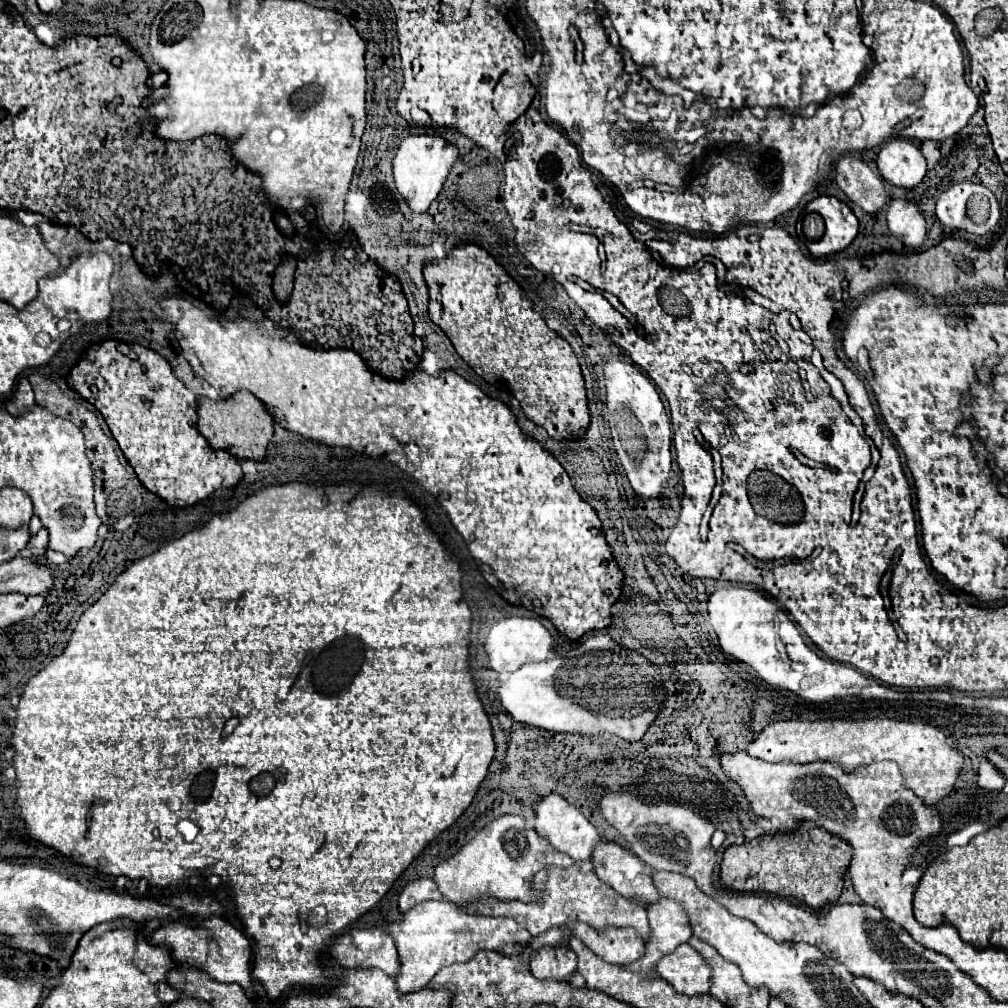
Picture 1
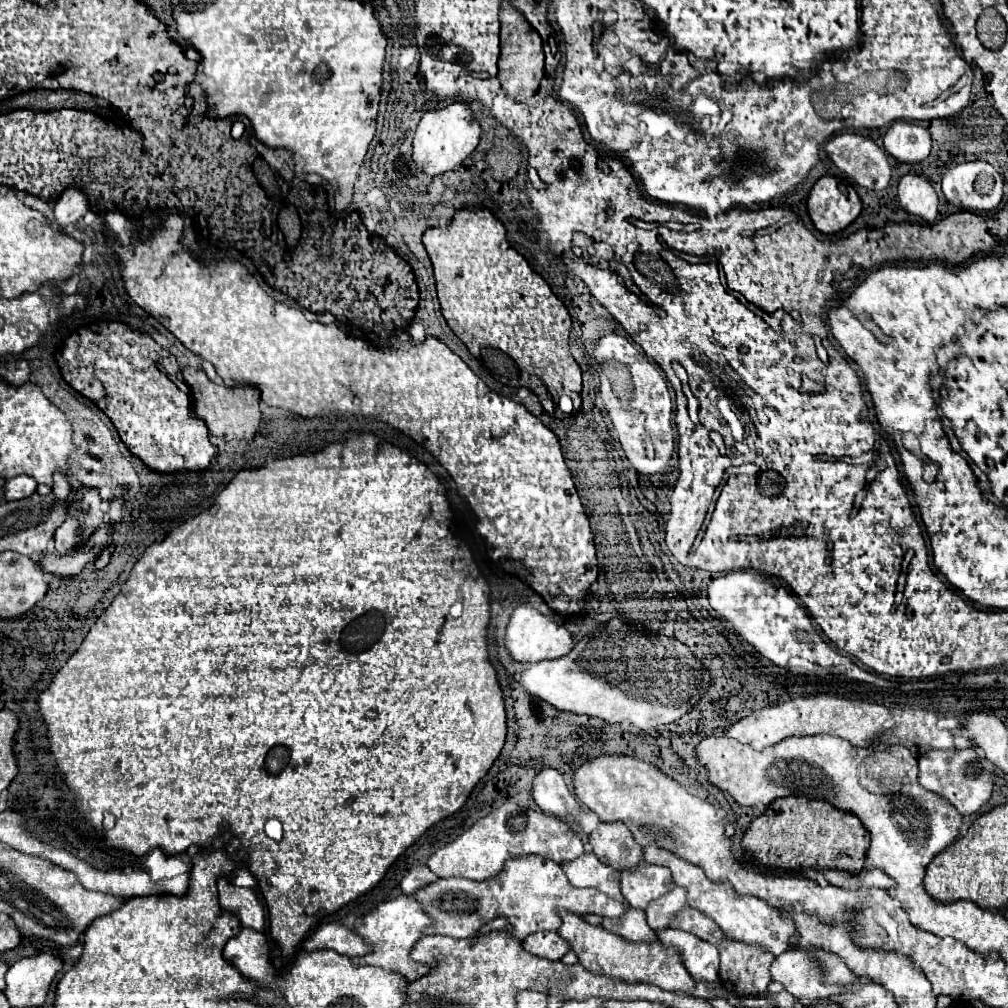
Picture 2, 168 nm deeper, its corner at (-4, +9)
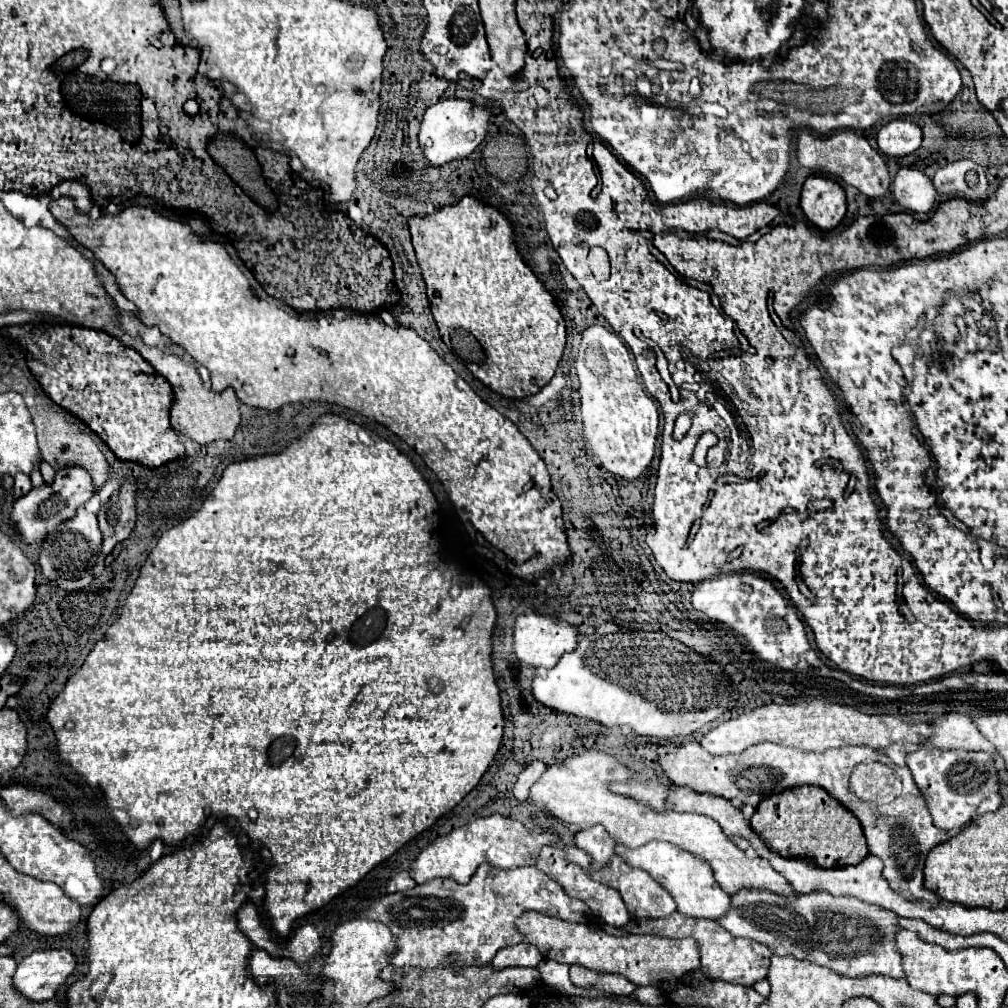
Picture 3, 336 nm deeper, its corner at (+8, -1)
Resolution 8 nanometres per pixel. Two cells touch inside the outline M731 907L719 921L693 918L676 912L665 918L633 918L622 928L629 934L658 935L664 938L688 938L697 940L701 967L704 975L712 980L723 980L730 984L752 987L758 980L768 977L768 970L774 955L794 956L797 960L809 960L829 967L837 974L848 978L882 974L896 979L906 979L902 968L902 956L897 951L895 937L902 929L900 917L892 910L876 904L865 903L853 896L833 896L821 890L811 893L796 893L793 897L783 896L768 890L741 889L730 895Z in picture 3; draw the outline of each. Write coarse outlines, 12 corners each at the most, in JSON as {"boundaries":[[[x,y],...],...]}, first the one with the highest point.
{"boundaries":[[[741,889],[717,924],[848,978],[906,979],[892,910]],[[633,918],[629,934],[697,940],[704,975],[752,987],[774,956],[717,921]]]}

